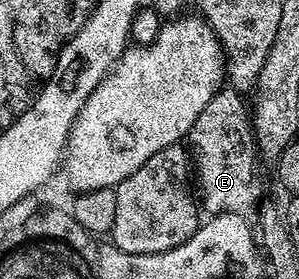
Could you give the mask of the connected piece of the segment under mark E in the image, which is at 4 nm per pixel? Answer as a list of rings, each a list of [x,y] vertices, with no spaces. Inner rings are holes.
[[[231,87],[221,88],[202,109],[186,138],[194,194],[200,209],[209,216],[226,211],[247,212],[254,199],[250,187],[254,177],[256,145],[250,111],[243,99]]]

